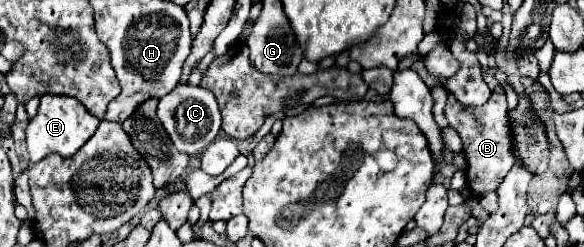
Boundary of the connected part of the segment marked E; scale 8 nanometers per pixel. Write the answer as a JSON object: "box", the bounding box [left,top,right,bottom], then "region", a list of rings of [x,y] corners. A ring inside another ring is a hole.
{"box":[26,94,100,164],"region":[[[46,94],[40,98],[38,114],[30,120],[26,128],[26,142],[28,142],[29,164],[42,160],[50,152],[58,152],[62,158],[70,158],[76,154],[96,132],[100,120],[94,118],[76,98],[68,96],[52,96]]]}

